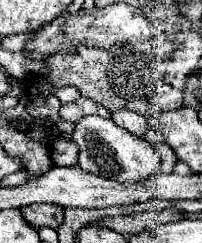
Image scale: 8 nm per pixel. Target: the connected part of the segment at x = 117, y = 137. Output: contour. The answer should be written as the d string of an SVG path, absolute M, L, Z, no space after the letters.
M85 116L75 122L71 136L79 144L79 166L91 174L119 180L119 182L141 182L151 176L159 176L159 152L143 138L129 134L119 128L113 120L101 116Z

